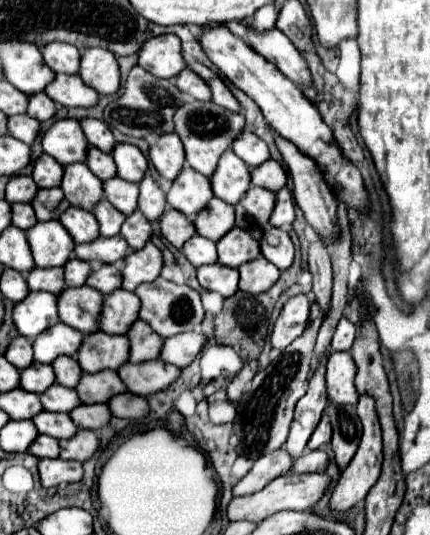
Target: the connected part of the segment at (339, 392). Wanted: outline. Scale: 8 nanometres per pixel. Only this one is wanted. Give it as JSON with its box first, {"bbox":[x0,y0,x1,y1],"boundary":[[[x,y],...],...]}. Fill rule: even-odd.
{"bbox":[328,352,358,404],"boundary":[[[332,352],[328,360],[328,400],[338,404],[356,404],[358,390],[354,386],[356,376],[356,362],[350,352]]]}

